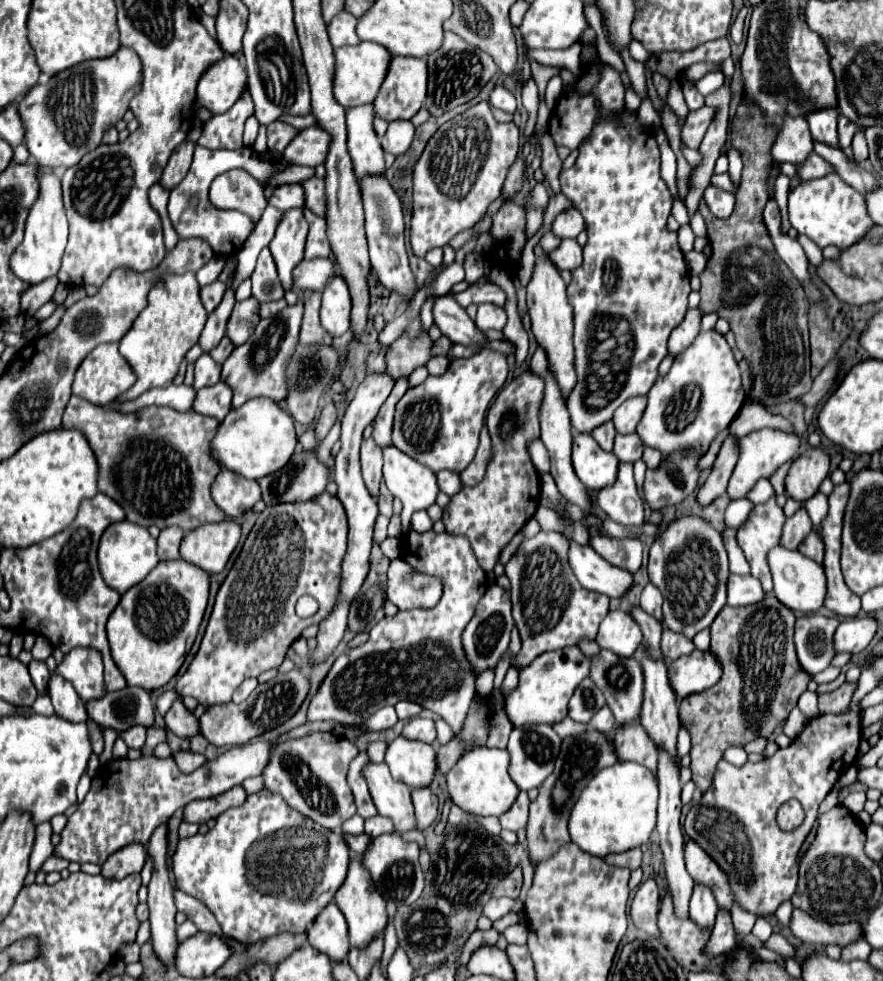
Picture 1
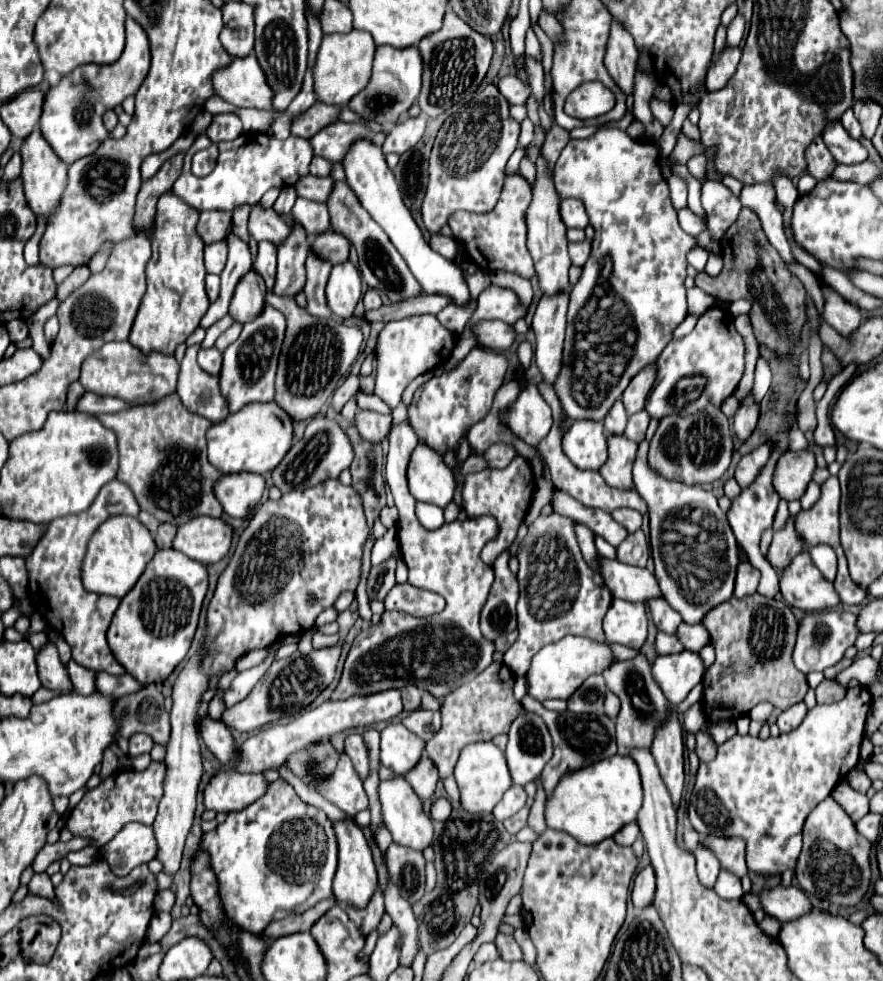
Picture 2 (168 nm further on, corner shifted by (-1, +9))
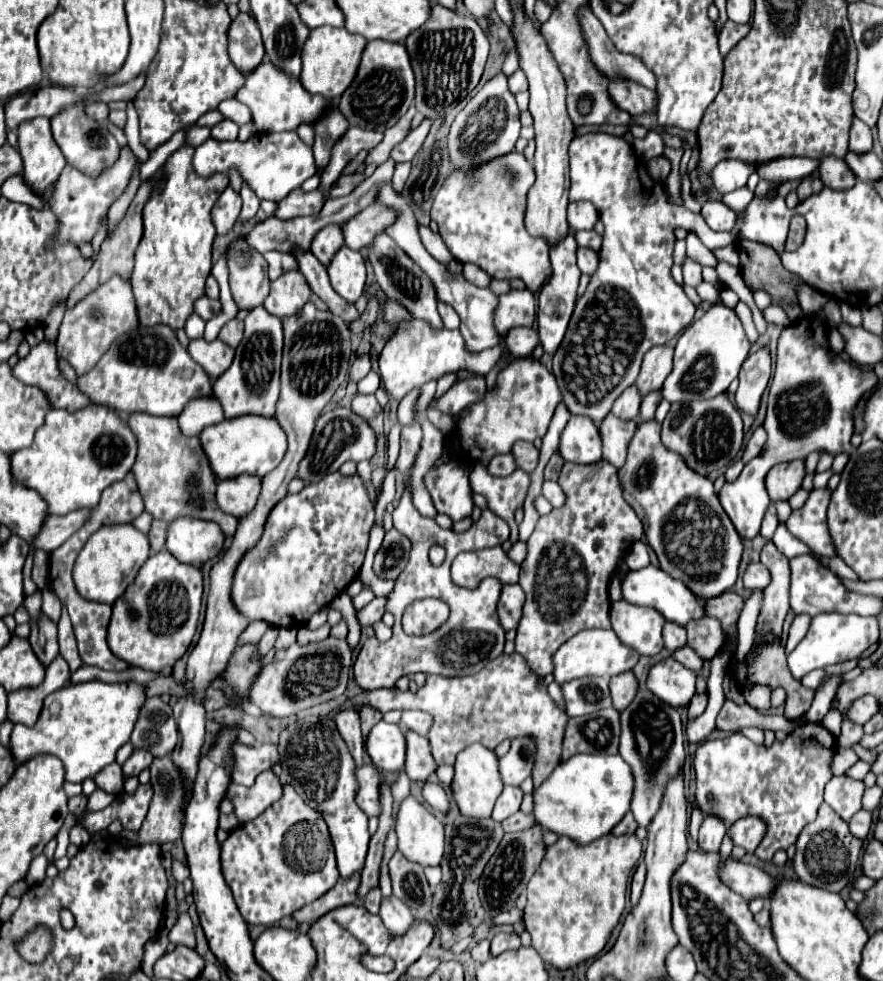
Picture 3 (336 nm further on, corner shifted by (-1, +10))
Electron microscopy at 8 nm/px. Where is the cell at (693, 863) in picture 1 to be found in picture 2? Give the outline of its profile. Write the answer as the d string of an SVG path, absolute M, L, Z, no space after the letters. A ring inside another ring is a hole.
M709 836L705 844L715 850L719 862L729 872L735 872L737 876L747 874L745 866L745 842L741 838L721 838L721 836Z

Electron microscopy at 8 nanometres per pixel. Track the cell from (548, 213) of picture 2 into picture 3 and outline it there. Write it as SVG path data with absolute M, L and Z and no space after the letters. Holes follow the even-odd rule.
M513 11L515 17L515 29L513 35L517 39L517 51L521 59L521 69L525 71L529 79L529 111L535 119L535 141L537 141L537 151L535 151L535 175L537 181L527 193L527 211L525 211L525 227L533 237L541 237L547 241L549 247L555 247L561 243L569 233L571 227L567 223L567 193L569 193L569 157L567 149L573 139L573 123L567 117L565 109L565 81L557 69L557 63L553 61L541 33L533 29L531 19L521 13Z

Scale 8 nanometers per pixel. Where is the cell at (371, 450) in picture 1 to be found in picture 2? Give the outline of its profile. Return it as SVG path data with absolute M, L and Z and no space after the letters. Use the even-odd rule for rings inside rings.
M357 410L355 424L357 424L359 434L365 440L377 444L387 436L389 426L391 426L391 416L383 416L383 414L371 412L371 410Z

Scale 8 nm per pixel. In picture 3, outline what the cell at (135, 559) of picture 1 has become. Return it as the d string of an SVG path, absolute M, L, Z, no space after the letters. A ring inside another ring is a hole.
M117 523L117 525L105 525L89 541L83 545L75 569L73 569L73 581L81 597L99 601L99 603L109 603L113 605L125 589L135 581L139 569L151 555L151 545L145 533L135 529L131 523Z

